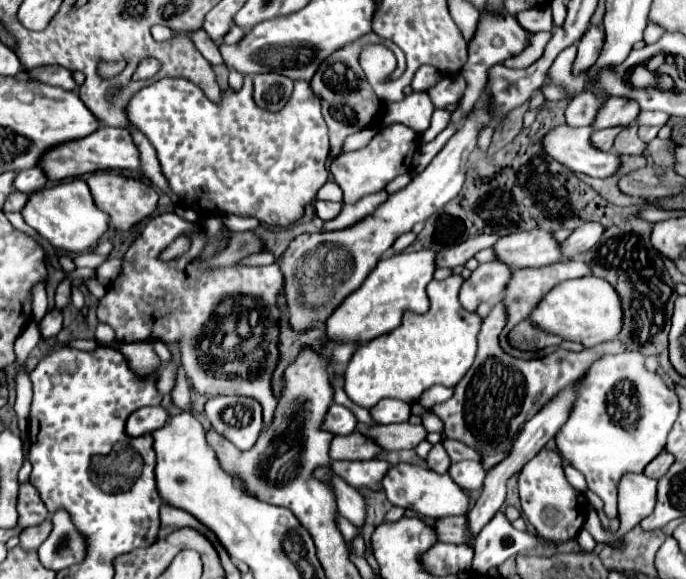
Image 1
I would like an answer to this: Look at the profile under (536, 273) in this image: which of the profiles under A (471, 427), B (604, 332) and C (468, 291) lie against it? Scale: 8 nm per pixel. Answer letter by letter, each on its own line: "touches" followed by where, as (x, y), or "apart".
A: touches (504, 312)
B: touches (551, 289)
C: touches (505, 285)

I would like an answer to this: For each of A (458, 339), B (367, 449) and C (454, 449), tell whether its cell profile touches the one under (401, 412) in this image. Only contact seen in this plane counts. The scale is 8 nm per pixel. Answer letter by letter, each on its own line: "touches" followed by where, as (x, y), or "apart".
A: touches (391, 398)
B: apart
C: apart

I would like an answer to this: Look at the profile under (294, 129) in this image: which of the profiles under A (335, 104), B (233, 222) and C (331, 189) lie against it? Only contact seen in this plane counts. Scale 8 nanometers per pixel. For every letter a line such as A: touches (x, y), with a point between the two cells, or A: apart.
A: touches (322, 116)
B: touches (243, 215)
C: touches (319, 189)

